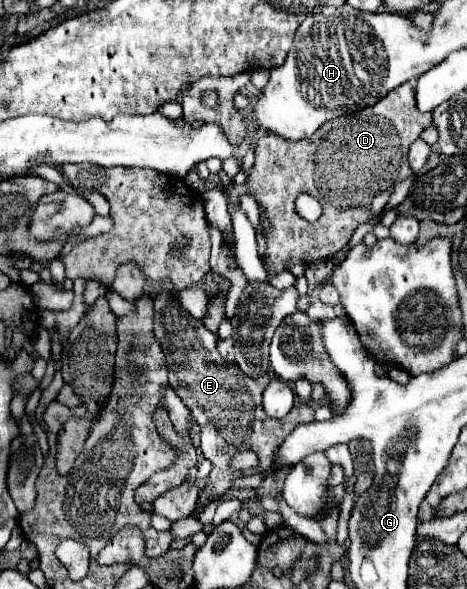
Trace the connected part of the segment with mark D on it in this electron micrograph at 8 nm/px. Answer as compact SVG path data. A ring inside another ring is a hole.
M405 83L377 105L361 109L361 113L327 121L313 137L285 141L285 137L273 133L263 135L257 141L253 173L243 185L231 183L227 197L233 205L239 205L241 195L251 195L263 207L267 221L265 267L269 273L277 275L287 271L289 261L309 265L311 261L331 259L341 251L361 223L383 211L395 185L413 175L407 163L407 151L429 125L431 113L417 111L413 83ZM301 193L315 197L323 207L315 223L305 221L293 211L293 201Z

